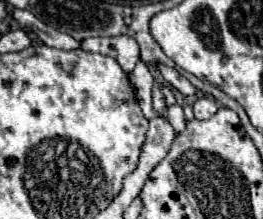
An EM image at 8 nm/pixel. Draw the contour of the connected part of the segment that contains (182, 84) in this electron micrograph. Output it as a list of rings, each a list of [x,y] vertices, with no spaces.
[[[158,64],[156,68],[160,70],[162,78],[164,78],[168,84],[172,84],[176,90],[180,90],[184,96],[196,94],[196,88],[194,88],[194,86],[176,70],[176,68],[170,68],[170,66],[166,66],[166,64]]]

